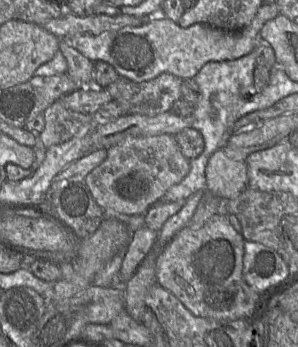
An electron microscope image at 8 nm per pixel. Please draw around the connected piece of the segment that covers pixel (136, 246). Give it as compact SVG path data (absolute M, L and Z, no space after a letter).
M145 226L133 232L119 271L119 285L125 284L145 257L155 248L158 232Z

